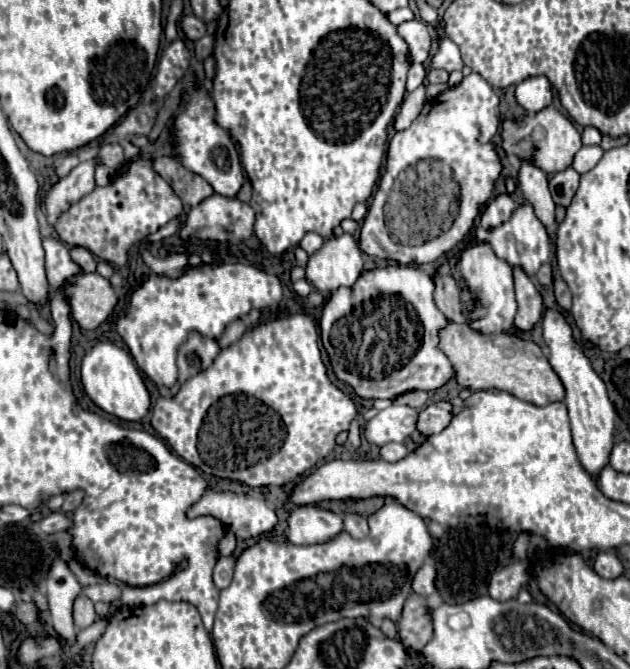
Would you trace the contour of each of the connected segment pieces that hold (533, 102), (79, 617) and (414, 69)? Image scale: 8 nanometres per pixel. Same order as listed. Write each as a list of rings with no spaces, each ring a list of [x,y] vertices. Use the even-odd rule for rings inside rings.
[[[533,76],[523,80],[517,90],[515,90],[517,102],[527,110],[527,112],[541,112],[543,108],[553,104],[553,92],[551,92],[551,84],[545,76]]]
[[[81,594],[81,596],[75,600],[73,620],[75,620],[75,626],[77,626],[77,628],[87,628],[89,624],[93,624],[93,622],[97,620],[93,602],[91,602],[85,594]]]
[[[413,62],[409,68],[409,76],[407,76],[407,92],[413,92],[417,86],[421,86],[425,82],[425,78],[427,78],[425,68],[421,64]]]

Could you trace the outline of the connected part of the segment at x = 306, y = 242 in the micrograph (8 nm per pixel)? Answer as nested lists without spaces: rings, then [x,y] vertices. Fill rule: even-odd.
[[[311,232],[309,236],[305,236],[305,238],[301,240],[301,244],[299,244],[299,246],[301,246],[307,254],[315,254],[315,252],[323,246],[323,242],[325,242],[325,240],[323,240],[321,236],[317,236],[317,234],[313,234],[313,232]]]

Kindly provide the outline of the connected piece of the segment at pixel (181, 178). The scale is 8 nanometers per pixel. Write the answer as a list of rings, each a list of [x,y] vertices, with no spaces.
[[[171,156],[155,158],[153,170],[177,192],[177,196],[181,196],[187,206],[197,206],[199,202],[215,194],[215,190],[201,176],[189,172]]]

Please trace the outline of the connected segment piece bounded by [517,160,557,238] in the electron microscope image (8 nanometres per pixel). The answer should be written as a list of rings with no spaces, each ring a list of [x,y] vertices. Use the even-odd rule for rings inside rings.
[[[521,160],[517,172],[517,188],[521,190],[523,198],[533,204],[537,218],[547,226],[549,236],[553,238],[557,224],[555,224],[555,204],[547,188],[547,174],[533,160]]]

